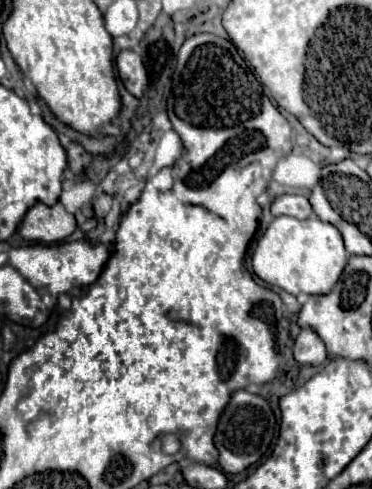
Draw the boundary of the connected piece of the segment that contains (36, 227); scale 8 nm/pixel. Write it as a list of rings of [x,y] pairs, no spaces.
[[[36,203],[20,221],[18,235],[26,241],[54,243],[66,239],[74,229],[76,219],[62,207],[62,203],[56,203],[52,207]]]

